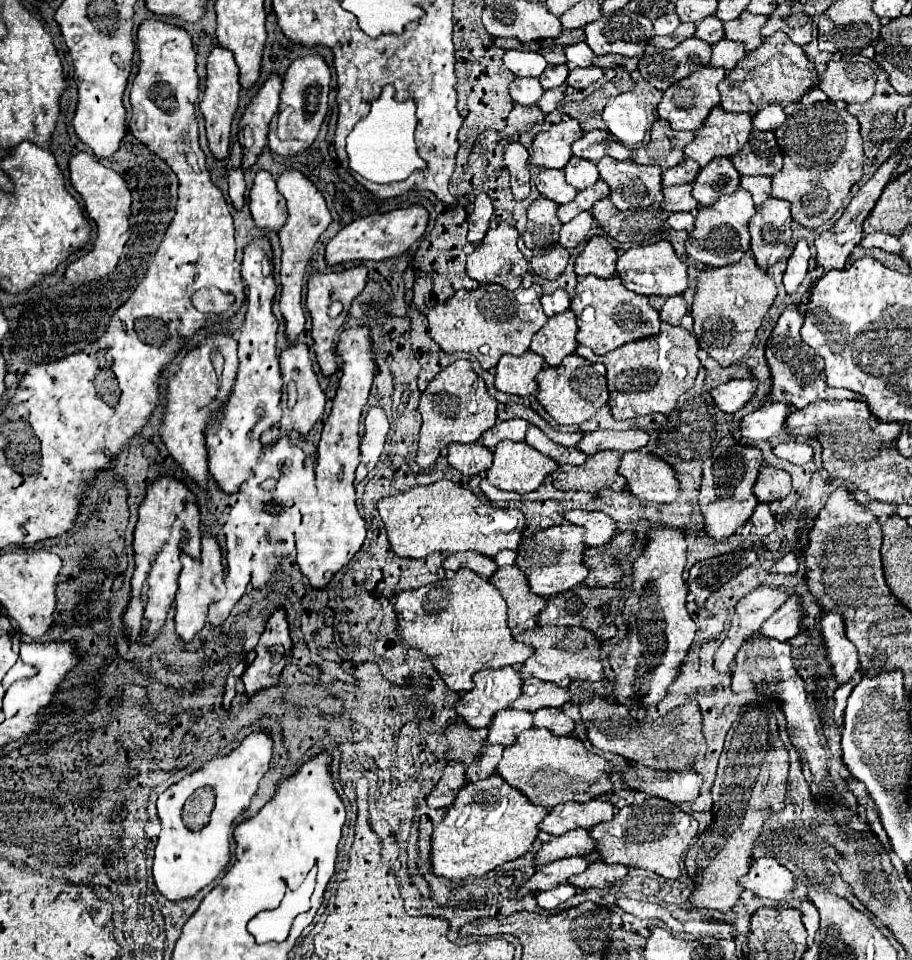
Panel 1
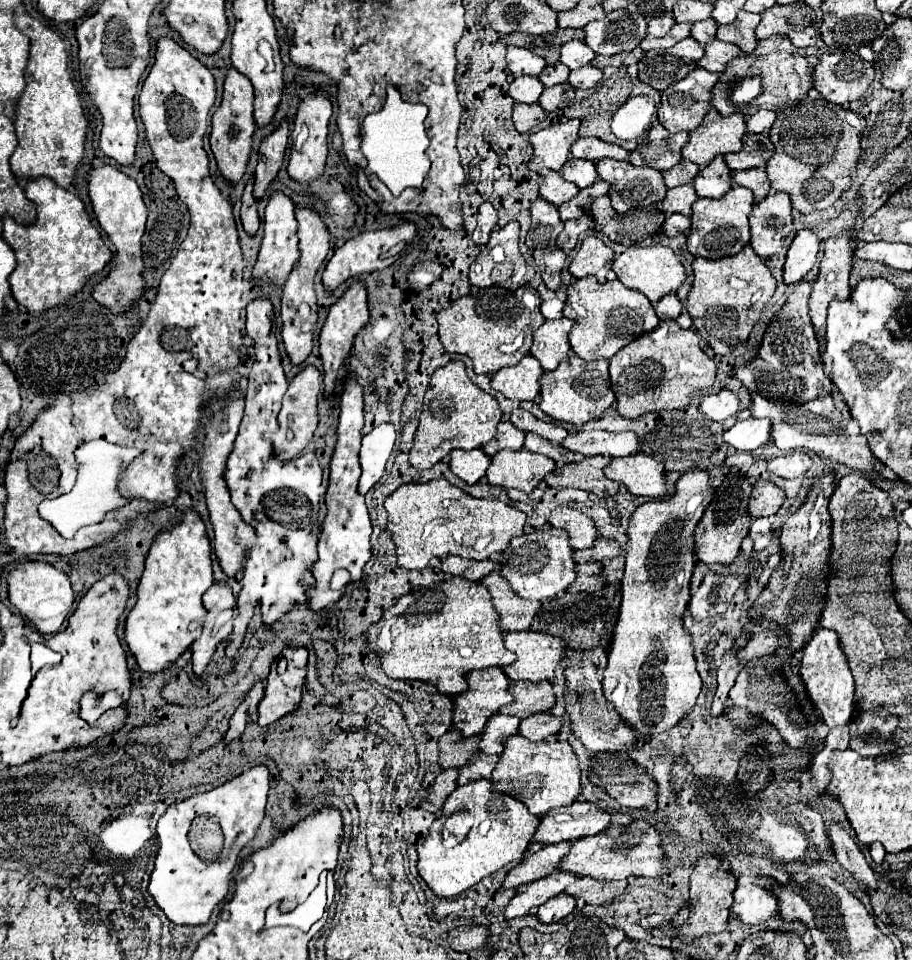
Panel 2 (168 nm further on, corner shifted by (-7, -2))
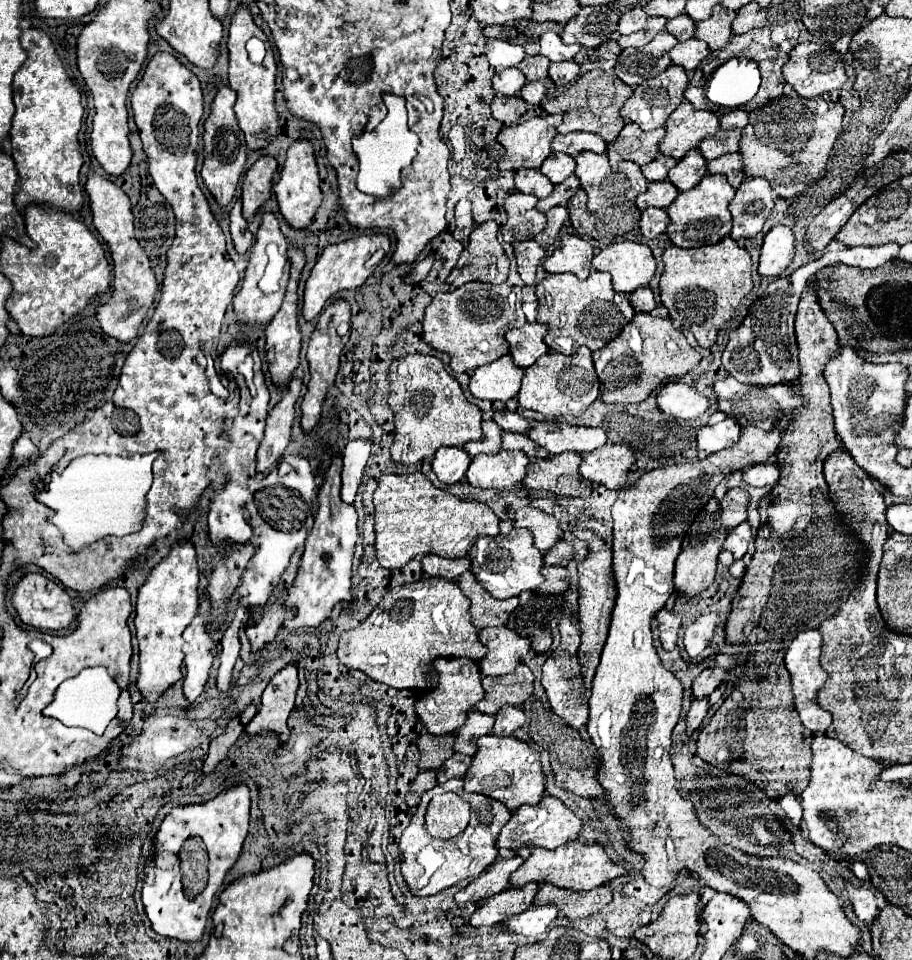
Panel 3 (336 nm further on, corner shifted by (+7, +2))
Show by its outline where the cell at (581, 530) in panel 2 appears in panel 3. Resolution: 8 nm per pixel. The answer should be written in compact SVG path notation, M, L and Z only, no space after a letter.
M534 507L518 509L514 517L514 525L530 529L534 533L536 547L544 553L550 551L562 539L564 533L554 515L548 515L542 509L534 509Z

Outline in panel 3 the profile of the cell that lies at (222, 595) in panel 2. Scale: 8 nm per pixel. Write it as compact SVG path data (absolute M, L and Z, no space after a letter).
M200 613L192 619L192 623L182 633L182 637L184 637L182 651L184 651L184 667L186 667L184 695L192 703L204 691L204 683L208 679L212 661L218 655L218 649L204 627L204 619Z

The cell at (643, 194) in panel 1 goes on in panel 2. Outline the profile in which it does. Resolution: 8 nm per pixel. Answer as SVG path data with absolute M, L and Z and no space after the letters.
M600 159L596 163L596 171L602 181L610 183L608 197L618 213L654 205L666 195L662 173L652 167L636 167L628 161Z

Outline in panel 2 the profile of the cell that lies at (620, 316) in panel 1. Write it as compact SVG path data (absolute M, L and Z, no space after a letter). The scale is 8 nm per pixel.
M582 277L568 285L566 295L562 315L574 321L574 327L570 329L570 347L586 361L596 357L610 359L632 339L638 339L642 333L652 331L660 323L652 303L640 291L624 287L618 279L600 285L594 277Z

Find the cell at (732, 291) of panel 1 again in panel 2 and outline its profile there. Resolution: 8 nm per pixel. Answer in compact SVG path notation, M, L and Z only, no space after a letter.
M750 245L740 253L722 259L696 257L692 263L694 281L688 293L686 311L694 321L694 329L704 337L704 341L714 349L716 355L728 355L736 345L744 345L748 333L760 319L760 313L768 299L776 291L776 281Z

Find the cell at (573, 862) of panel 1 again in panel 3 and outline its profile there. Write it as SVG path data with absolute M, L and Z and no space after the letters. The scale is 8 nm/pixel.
M528 883L524 887L510 887L502 893L492 895L472 915L470 925L472 927L492 927L496 923L506 923L510 917L526 911L532 905L538 889L540 889L538 883Z

